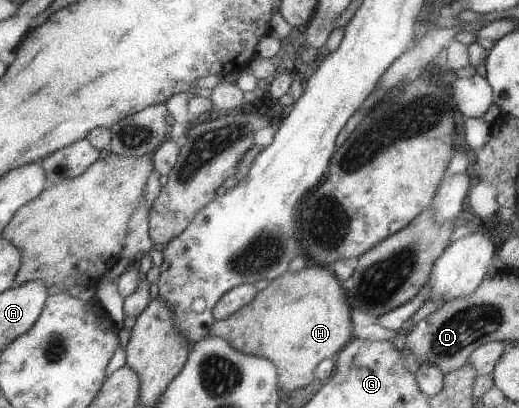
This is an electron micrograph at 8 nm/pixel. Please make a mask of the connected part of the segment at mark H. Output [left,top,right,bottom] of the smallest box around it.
[208,262,350,391]

